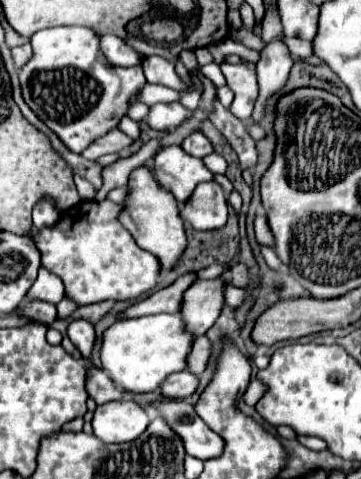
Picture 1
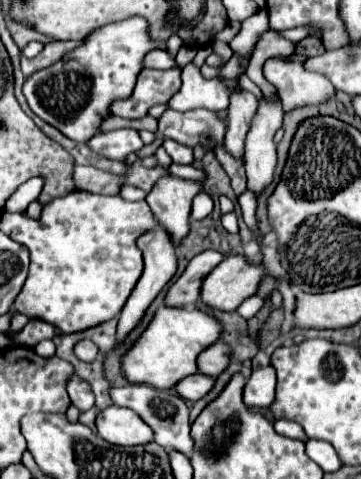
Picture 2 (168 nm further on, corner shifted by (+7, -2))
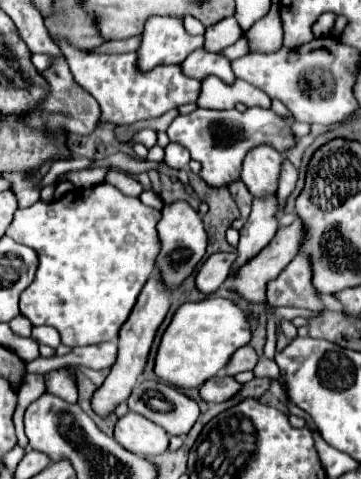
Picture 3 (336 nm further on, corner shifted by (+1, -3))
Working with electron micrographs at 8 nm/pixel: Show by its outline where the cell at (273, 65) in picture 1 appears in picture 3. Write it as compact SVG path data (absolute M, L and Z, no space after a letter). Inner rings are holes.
M270 198L270 202L254 202L252 214L246 220L244 228L240 230L240 242L236 246L238 258L234 262L232 274L238 272L240 266L244 266L248 260L252 260L276 234L278 220L276 220L276 198Z

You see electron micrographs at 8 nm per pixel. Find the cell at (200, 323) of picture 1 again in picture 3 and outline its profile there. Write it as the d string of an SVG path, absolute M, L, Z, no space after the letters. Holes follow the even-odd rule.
M300 220L292 222L290 226L280 226L272 242L246 266L242 266L242 274L232 276L234 290L248 302L262 304L266 300L266 282L276 278L300 252L304 238L304 224Z

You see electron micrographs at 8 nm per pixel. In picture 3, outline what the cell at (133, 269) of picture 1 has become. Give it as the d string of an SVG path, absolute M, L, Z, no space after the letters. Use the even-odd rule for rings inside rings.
M102 182L92 188L74 188L56 202L36 202L26 210L14 214L8 236L20 244L36 250L40 266L34 282L22 292L20 312L32 326L52 326L58 330L62 344L68 348L100 344L114 340L120 326L128 320L138 294L154 272L154 258L158 254L156 224L162 214L138 198L124 196L118 188Z

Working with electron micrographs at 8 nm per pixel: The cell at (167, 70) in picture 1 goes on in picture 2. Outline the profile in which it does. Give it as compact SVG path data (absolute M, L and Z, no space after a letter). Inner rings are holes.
M142 69L134 93L126 101L112 103L112 113L128 119L144 117L152 105L168 103L168 99L180 89L180 69Z

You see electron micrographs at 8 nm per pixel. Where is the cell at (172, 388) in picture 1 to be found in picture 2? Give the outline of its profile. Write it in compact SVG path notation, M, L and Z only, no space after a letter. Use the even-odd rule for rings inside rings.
M194 373L194 375L184 377L174 389L176 389L176 393L178 393L182 399L194 403L194 401L202 399L202 397L212 389L212 385L214 385L214 379L212 379L212 377L202 375L202 373Z

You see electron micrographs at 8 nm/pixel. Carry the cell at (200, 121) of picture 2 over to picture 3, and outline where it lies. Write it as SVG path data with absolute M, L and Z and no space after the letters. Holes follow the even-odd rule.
M198 108L190 114L178 116L168 128L170 142L184 146L192 160L202 164L200 178L212 188L224 188L236 180L240 180L242 160L244 156L262 144L272 146L280 154L286 154L296 146L296 136L290 130L290 122L282 116L274 114L270 108L248 108L246 112L234 110L206 110Z

